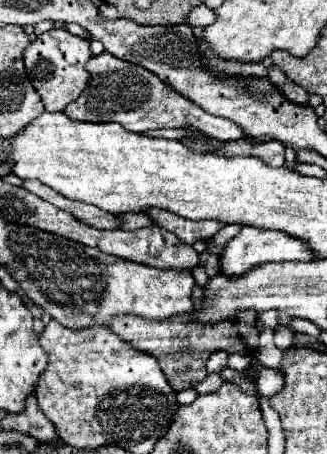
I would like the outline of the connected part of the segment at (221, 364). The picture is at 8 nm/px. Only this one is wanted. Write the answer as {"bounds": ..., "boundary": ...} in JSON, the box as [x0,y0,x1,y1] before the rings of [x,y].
{"bounds":[206,352,228,372],"boundary":[[[212,352],[208,362],[206,362],[206,368],[208,372],[222,372],[228,364],[228,354],[226,352]]]}

